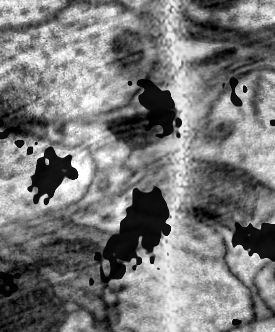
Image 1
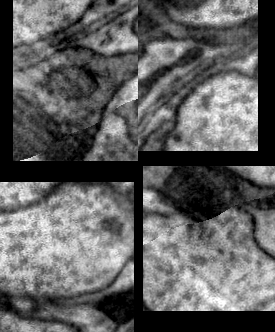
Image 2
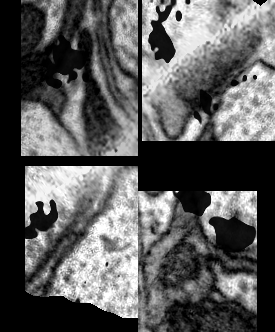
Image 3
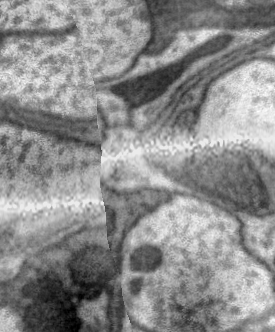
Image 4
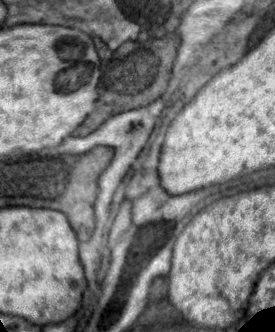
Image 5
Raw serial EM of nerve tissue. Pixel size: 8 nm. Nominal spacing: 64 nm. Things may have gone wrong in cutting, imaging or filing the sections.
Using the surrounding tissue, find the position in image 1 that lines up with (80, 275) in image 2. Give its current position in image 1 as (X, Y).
(98, 92)

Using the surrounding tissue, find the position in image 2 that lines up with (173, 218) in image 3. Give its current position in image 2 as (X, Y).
(120, 56)

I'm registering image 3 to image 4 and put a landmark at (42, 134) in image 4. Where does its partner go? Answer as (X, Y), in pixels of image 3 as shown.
(93, 214)

